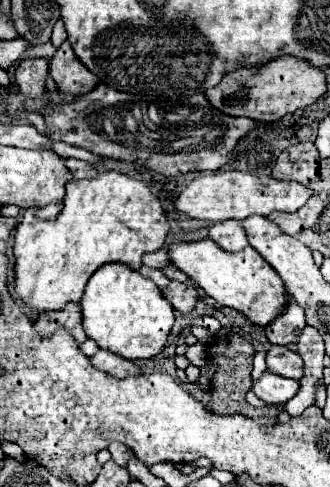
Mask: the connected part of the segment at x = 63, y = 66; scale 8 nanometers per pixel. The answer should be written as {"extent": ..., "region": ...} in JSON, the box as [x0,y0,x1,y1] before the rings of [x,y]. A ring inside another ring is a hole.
{"extent":[50,41,98,95],"region":[[[64,41],[62,47],[56,51],[56,55],[50,59],[50,75],[56,81],[58,91],[64,91],[68,95],[82,95],[98,85],[96,75],[90,73],[76,59],[68,41]]]}

